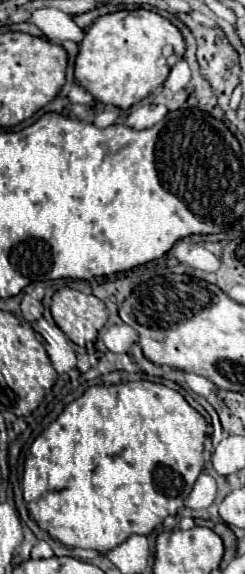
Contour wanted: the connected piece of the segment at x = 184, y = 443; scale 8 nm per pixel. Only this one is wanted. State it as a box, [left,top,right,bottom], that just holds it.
[23,380,207,554]

